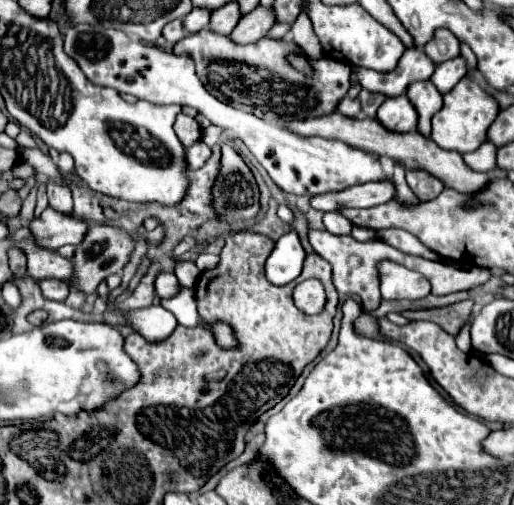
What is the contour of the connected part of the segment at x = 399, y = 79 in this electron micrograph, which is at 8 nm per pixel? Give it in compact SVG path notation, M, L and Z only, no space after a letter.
M417 47L405 49L401 61L397 63L397 69L389 73L377 73L373 69L359 67L355 69L355 79L361 83L363 89L371 93L383 93L387 97L397 97L407 91L407 87L413 81L425 81L435 71L435 61Z

